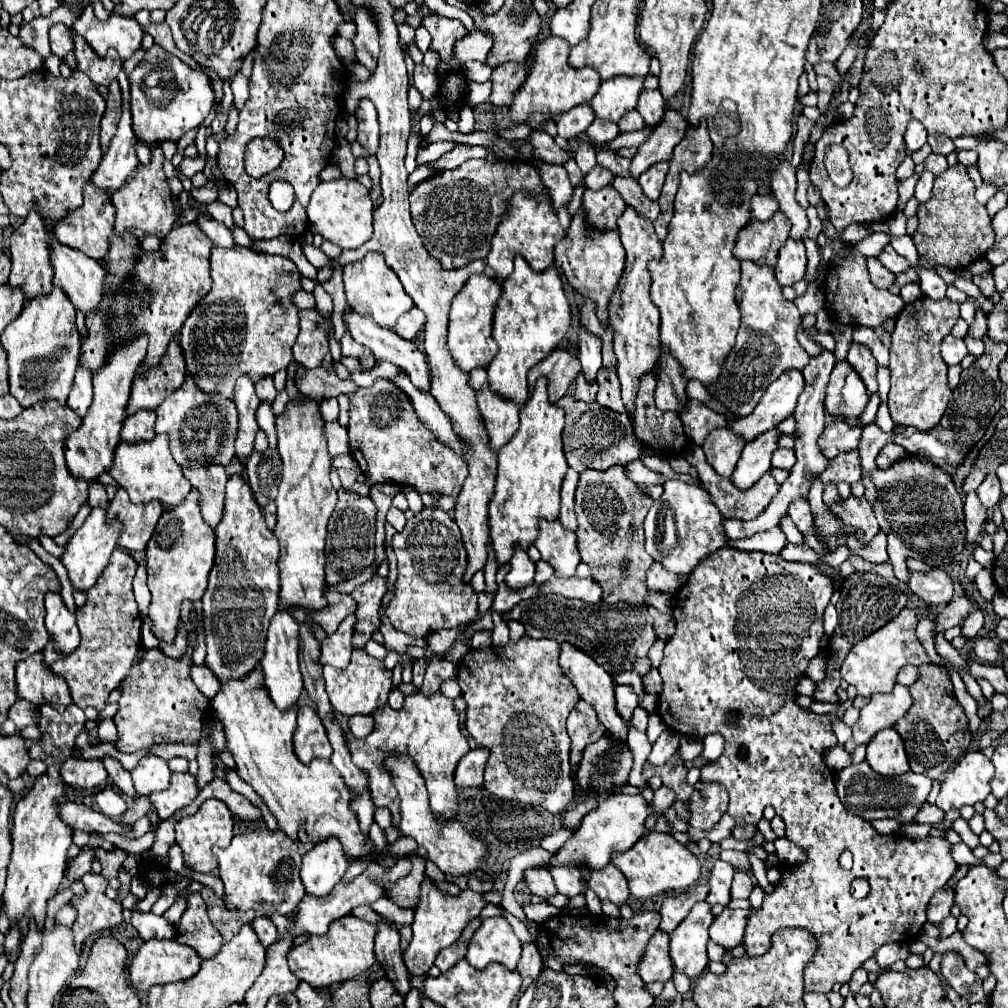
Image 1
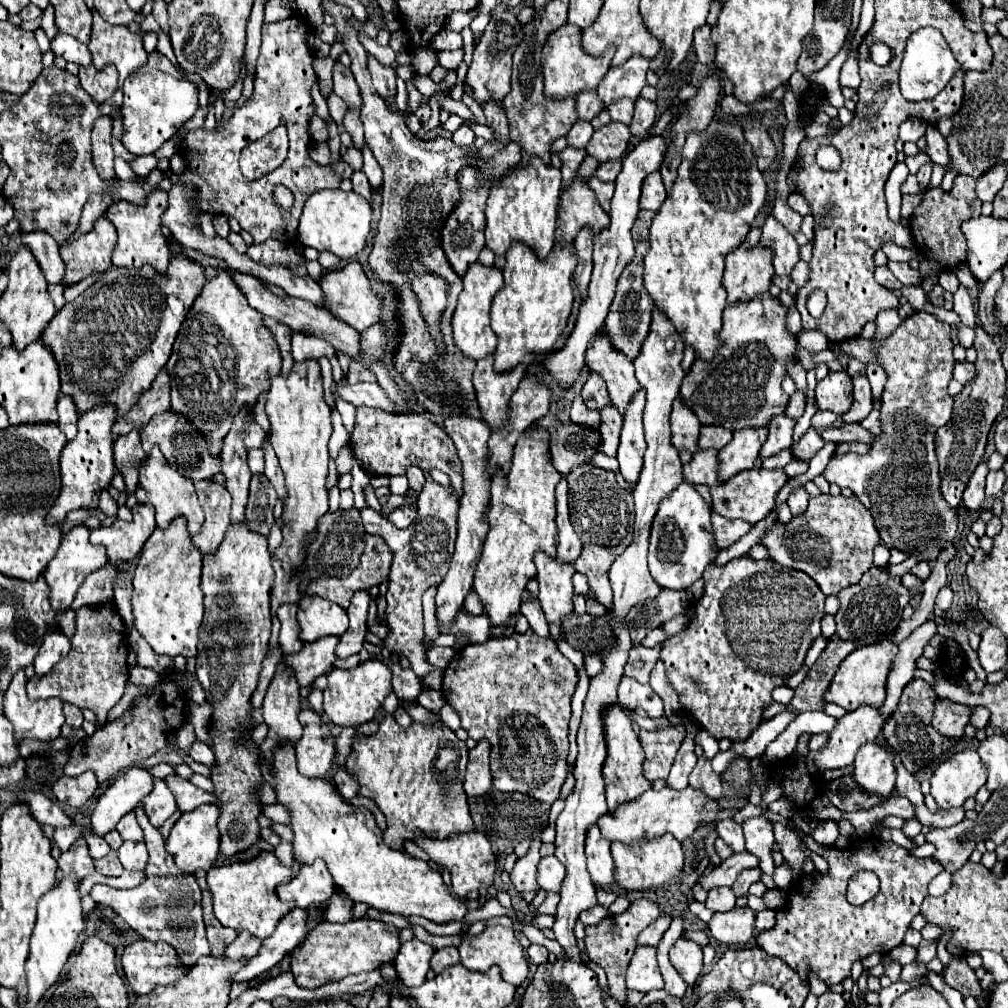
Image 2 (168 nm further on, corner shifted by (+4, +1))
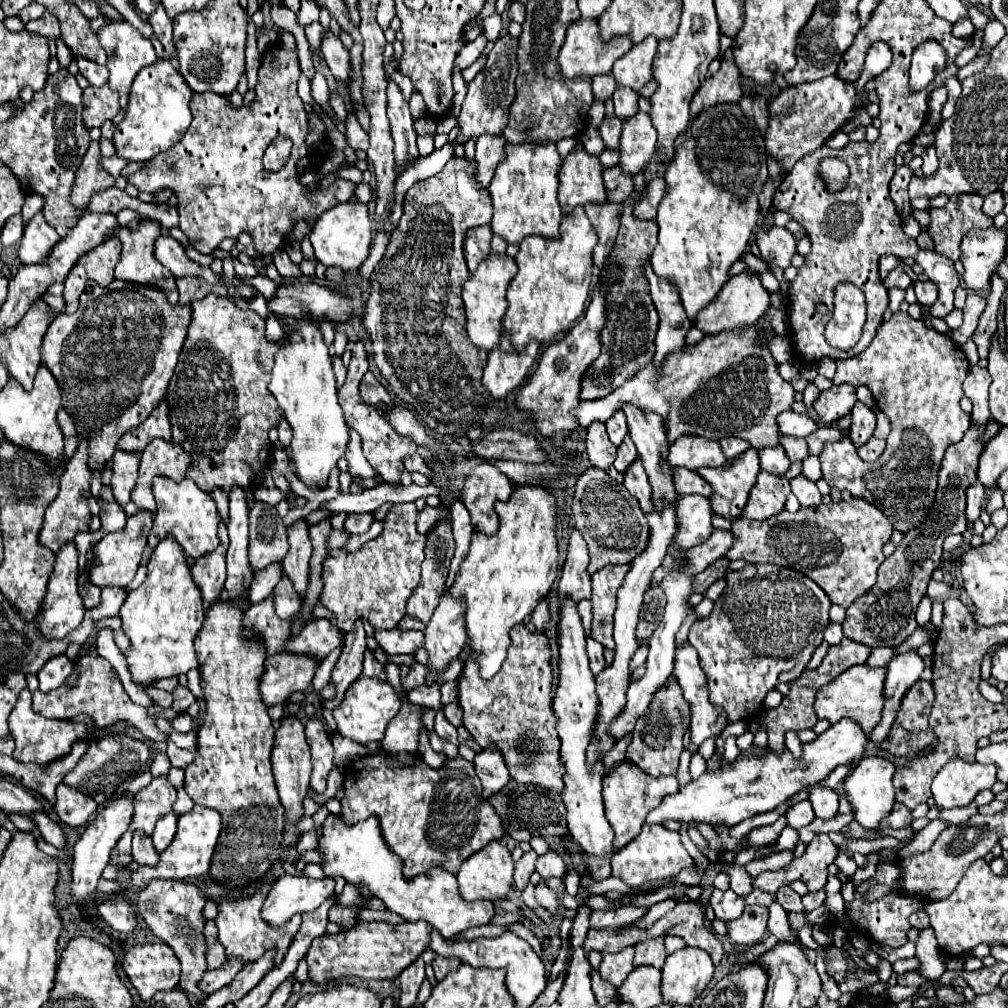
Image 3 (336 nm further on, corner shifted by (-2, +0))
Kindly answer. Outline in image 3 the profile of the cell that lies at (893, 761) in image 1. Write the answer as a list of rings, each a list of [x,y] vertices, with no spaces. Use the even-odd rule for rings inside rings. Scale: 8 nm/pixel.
[[[871,755],[871,757],[863,757],[859,765],[853,769],[853,773],[845,777],[843,791],[847,795],[847,801],[853,805],[855,821],[863,829],[877,829],[881,825],[881,819],[891,813],[893,803],[895,803],[895,789],[891,783],[893,771],[895,771],[895,765],[889,759]]]

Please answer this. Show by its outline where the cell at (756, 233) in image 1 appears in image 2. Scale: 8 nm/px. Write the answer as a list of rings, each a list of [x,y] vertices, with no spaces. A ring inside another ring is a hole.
[[[739,244],[727,256],[727,268],[723,286],[727,290],[727,300],[749,300],[769,290],[773,280],[773,248],[745,248]]]

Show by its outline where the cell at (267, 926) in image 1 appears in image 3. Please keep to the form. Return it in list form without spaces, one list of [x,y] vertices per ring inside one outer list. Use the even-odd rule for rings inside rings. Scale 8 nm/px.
[[[235,959],[235,961],[227,961],[221,969],[217,971],[207,971],[203,975],[203,979],[199,981],[199,991],[203,995],[211,995],[215,991],[219,991],[221,987],[225,987],[229,981],[233,981],[233,977],[241,971],[241,961]]]

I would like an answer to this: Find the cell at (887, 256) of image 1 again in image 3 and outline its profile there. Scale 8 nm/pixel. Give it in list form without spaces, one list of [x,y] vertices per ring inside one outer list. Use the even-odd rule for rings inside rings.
[[[917,281],[917,283],[913,283],[913,287],[915,287],[917,301],[921,305],[931,307],[937,301],[937,285],[933,281]]]

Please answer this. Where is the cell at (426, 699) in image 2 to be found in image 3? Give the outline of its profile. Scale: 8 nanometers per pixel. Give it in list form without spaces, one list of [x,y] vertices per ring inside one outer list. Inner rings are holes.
[[[437,711],[437,717],[435,717],[435,733],[437,733],[441,739],[445,739],[445,741],[449,741],[449,743],[453,743],[453,745],[459,747],[457,729],[445,719],[443,711]]]

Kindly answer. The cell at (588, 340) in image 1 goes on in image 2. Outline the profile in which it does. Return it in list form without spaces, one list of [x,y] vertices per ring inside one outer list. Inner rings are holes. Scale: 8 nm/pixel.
[[[589,370],[583,390],[581,390],[581,396],[583,396],[587,408],[593,408],[593,410],[601,410],[603,406],[607,406],[611,402],[605,382],[601,380],[601,374],[595,370]]]

